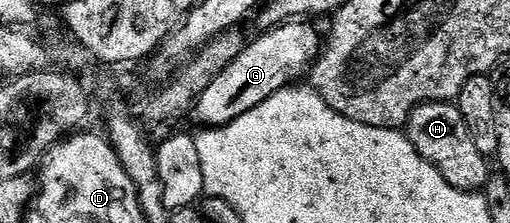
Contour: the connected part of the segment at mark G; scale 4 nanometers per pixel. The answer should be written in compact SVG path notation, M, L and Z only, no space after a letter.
M295 21L285 23L283 27L273 27L270 31L262 31L259 39L250 39L246 48L228 65L226 69L202 93L192 108L193 118L202 122L203 128L223 127L236 117L248 113L248 109L256 109L268 97L284 90L295 82L294 77L305 72L318 58L320 50L320 31L313 22Z

